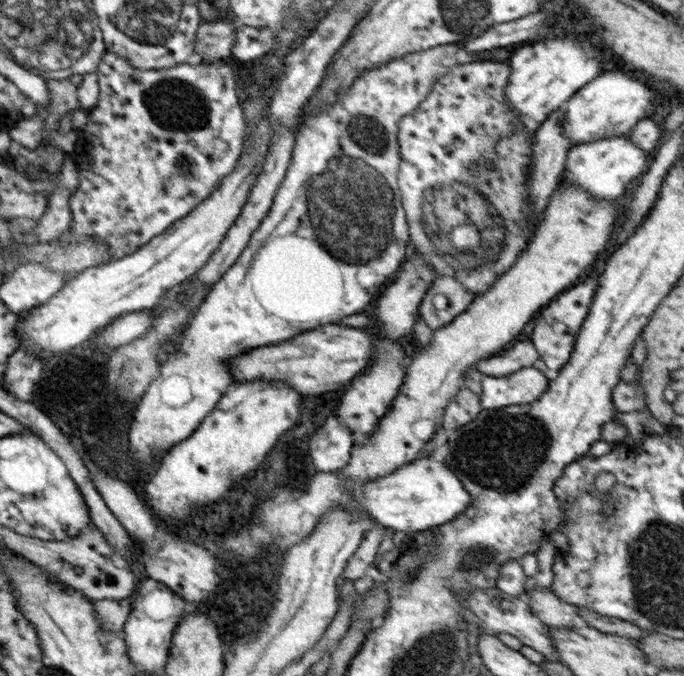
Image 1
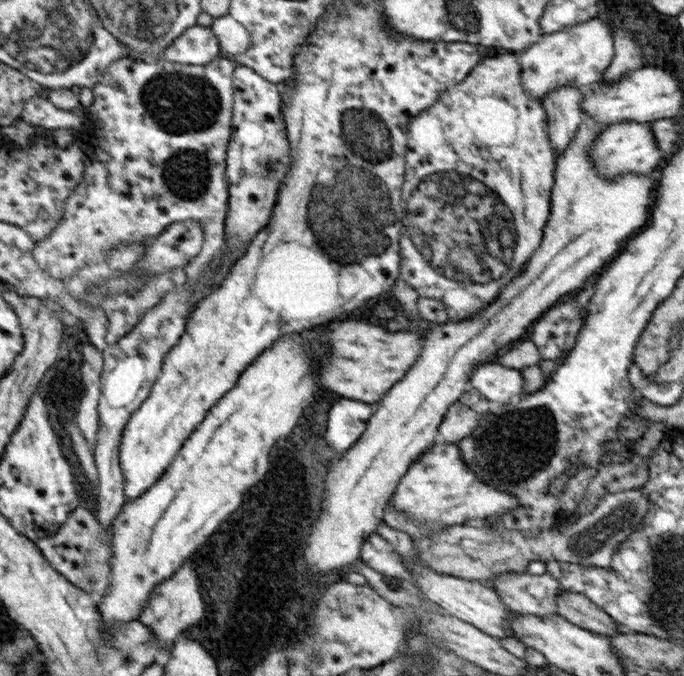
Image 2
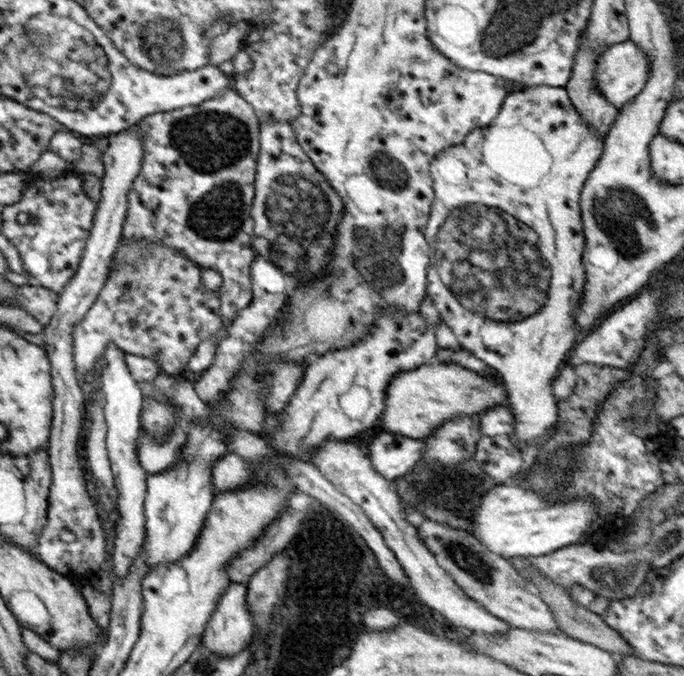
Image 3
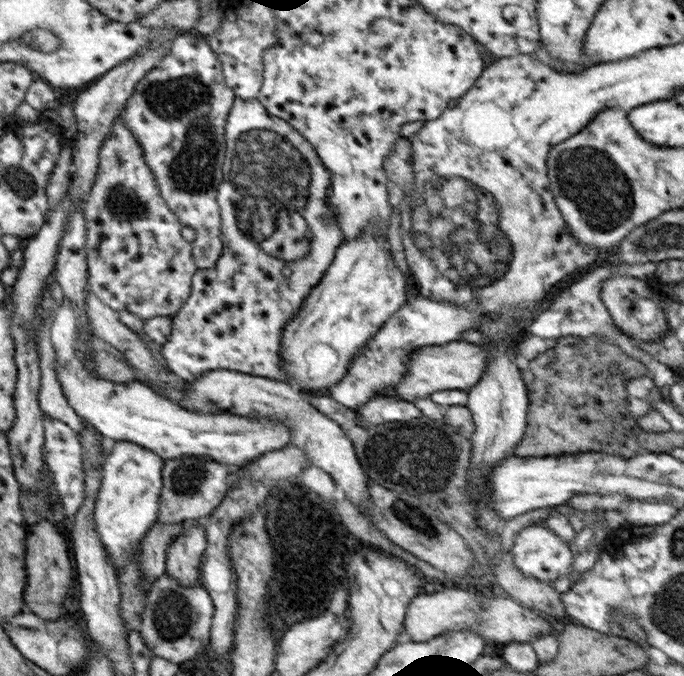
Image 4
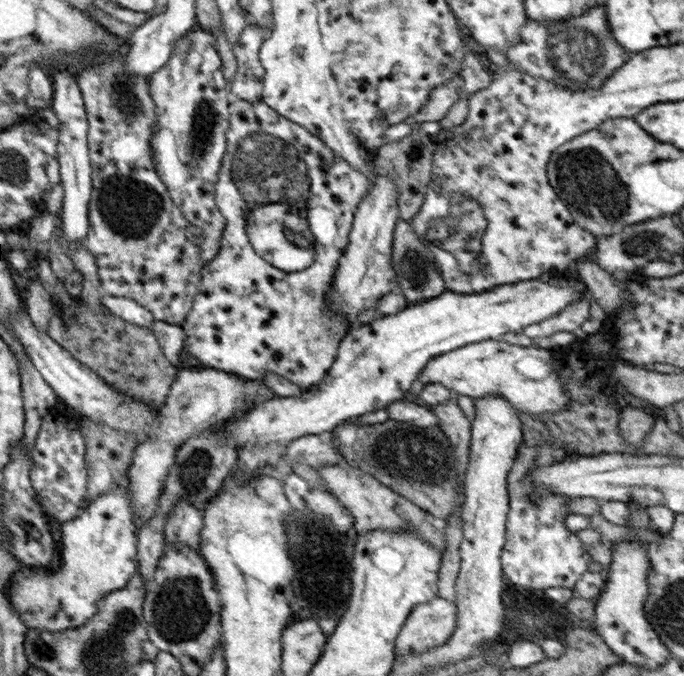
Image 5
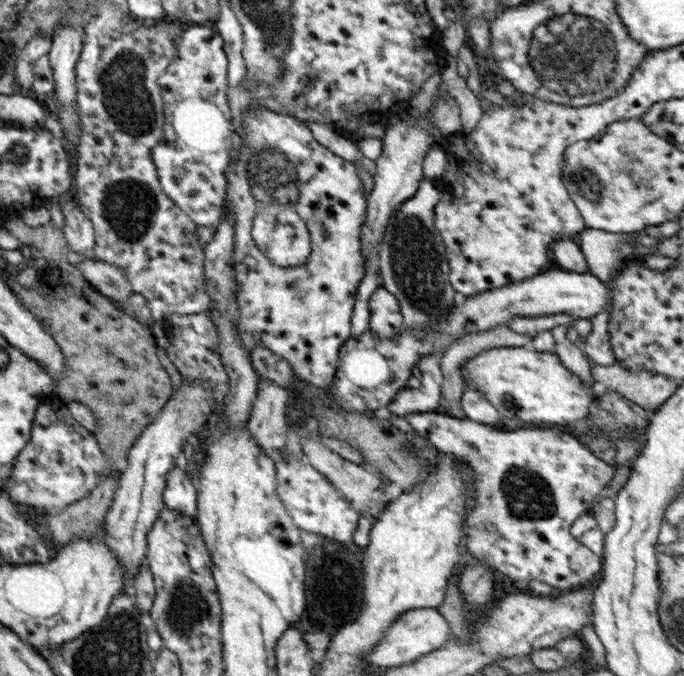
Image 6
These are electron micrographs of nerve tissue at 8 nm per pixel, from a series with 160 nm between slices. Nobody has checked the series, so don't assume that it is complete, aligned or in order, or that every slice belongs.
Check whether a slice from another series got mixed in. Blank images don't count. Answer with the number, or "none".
none

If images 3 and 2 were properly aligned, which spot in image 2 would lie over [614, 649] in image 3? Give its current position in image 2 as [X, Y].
[574, 619]

